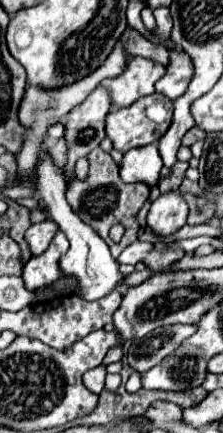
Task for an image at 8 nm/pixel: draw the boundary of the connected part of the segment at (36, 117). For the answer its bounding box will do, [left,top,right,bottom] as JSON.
[17,43,127,183]

